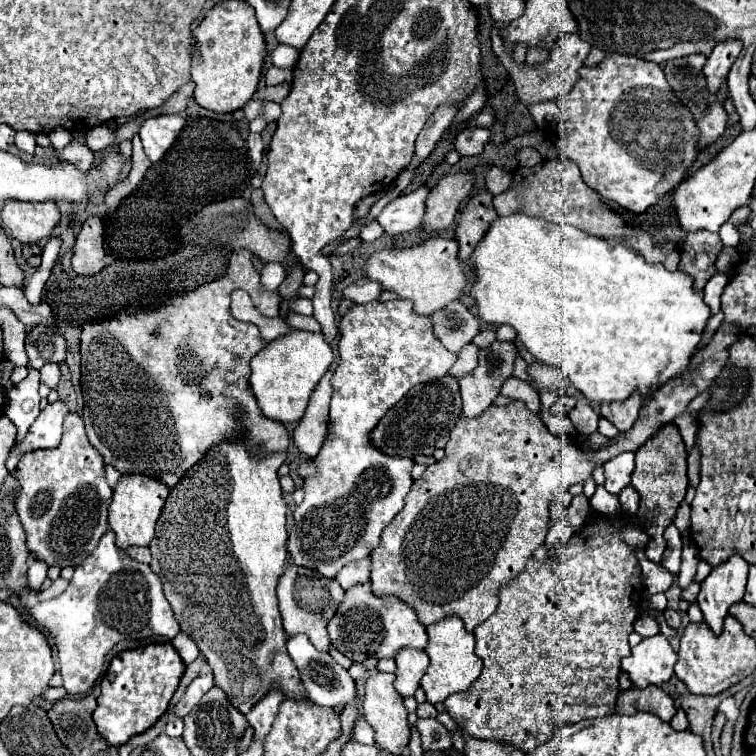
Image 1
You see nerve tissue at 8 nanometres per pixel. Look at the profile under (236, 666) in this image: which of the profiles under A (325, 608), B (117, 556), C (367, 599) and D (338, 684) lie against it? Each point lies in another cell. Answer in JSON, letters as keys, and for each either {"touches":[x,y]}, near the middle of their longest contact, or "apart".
{"A":{"touches":[277,601]},"B":{"touches":[165,597]},"C":"apart","D":{"touches":[297,668]}}

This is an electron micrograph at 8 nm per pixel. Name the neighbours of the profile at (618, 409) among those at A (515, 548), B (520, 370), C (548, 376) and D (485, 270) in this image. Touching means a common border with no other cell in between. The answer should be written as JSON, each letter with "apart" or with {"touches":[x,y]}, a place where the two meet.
{"A":{"touches":[635,421]},"B":"apart","C":"apart","D":{"touches":[621,401]}}

